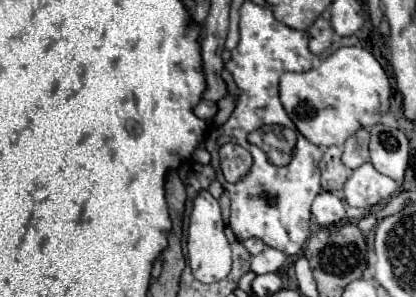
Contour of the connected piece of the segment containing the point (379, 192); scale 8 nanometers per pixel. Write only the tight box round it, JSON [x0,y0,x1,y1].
[343,162,397,206]

